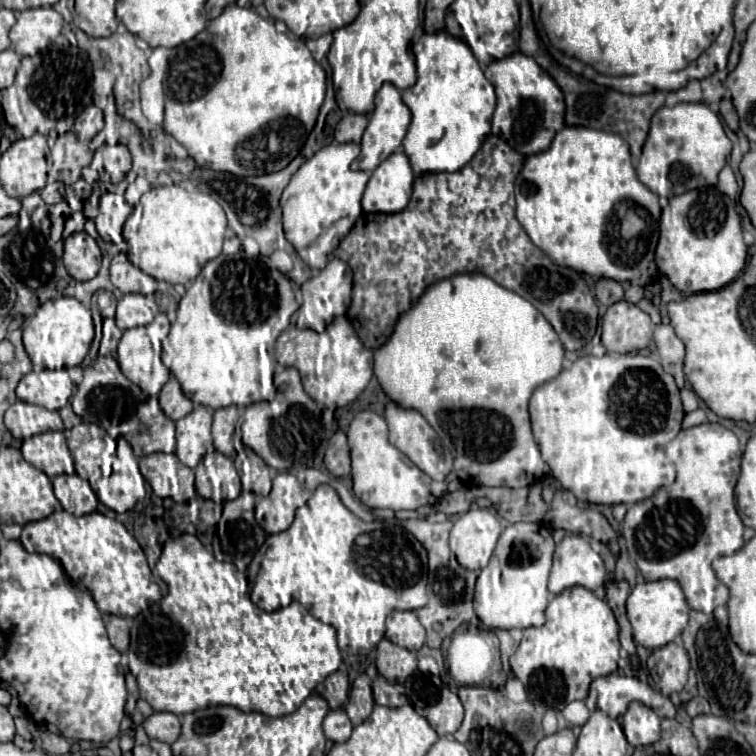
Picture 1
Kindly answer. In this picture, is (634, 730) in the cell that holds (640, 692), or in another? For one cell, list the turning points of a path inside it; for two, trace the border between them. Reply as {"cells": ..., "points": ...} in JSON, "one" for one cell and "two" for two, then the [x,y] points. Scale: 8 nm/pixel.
{"cells":"two","points":[[619,718],[627,711],[631,701],[642,701],[645,705],[651,706],[651,709],[654,709],[655,713],[658,713],[662,720]]}

